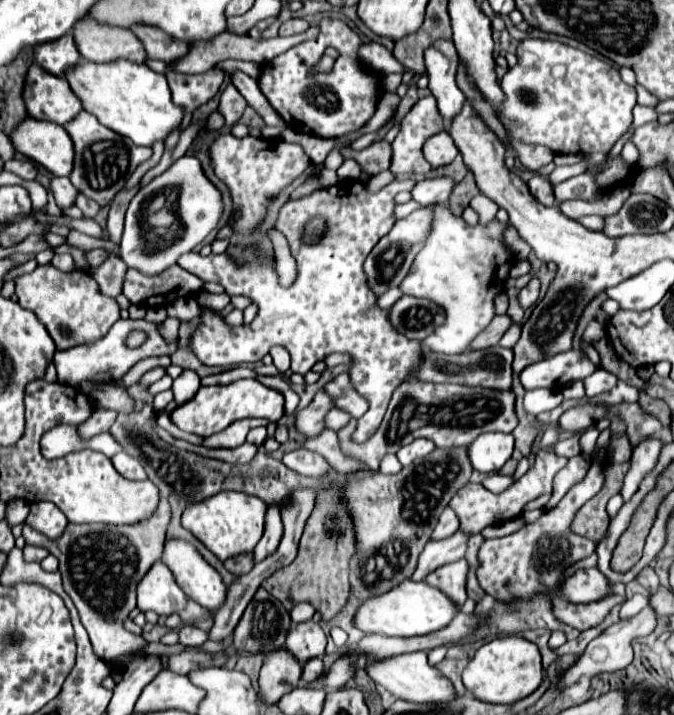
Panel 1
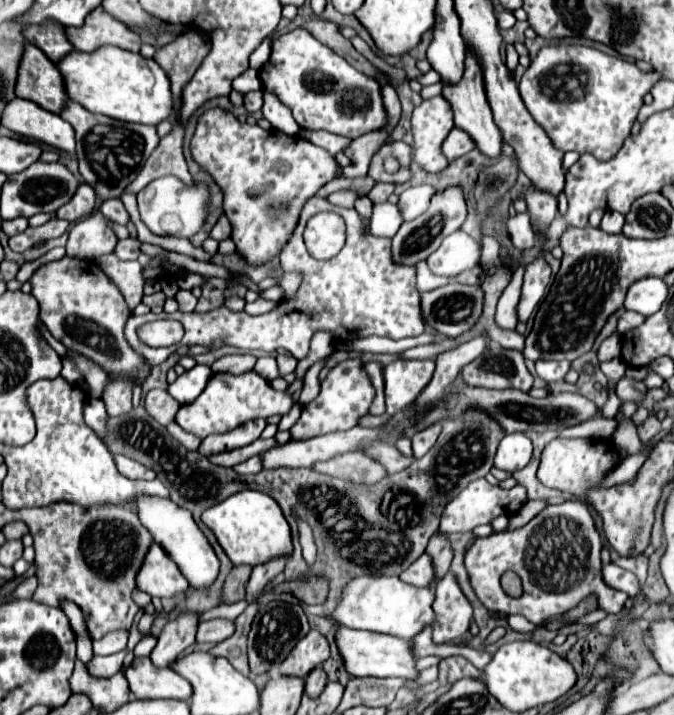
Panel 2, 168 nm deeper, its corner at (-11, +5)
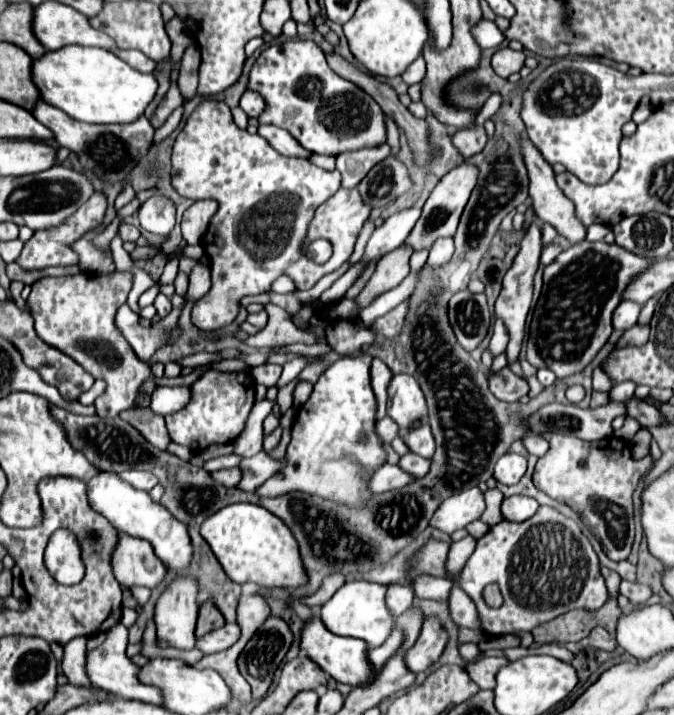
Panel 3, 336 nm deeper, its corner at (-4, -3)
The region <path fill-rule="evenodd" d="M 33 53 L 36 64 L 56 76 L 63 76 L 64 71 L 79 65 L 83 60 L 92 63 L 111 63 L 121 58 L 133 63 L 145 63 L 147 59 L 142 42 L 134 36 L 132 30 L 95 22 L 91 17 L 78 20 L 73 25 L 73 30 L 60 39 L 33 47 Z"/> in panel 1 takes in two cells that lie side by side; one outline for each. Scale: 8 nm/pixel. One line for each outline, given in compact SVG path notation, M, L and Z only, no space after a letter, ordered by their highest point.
M85 17L73 25L73 39L76 49L85 61L111 63L126 59L133 63L145 63L146 50L132 30L109 26Z
M72 31L60 39L33 47L33 53L36 64L56 76L63 76L64 71L83 62L76 49Z

